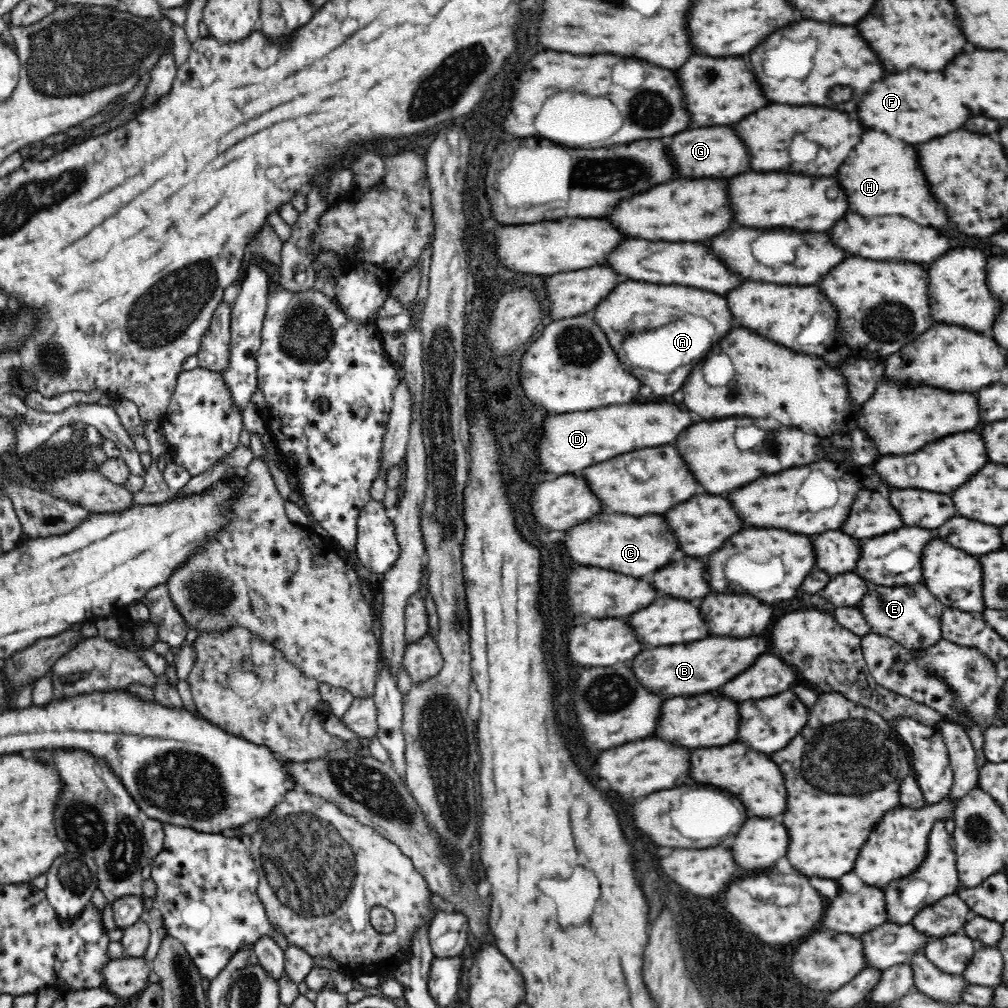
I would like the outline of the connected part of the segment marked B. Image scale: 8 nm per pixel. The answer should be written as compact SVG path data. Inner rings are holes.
M710 636L700 642L692 644L676 644L668 648L652 648L640 652L632 660L632 670L638 676L640 684L646 686L651 693L656 692L662 698L672 698L672 696L690 696L690 694L702 694L708 690L716 690L724 686L728 680L736 678L740 672L744 672L748 666L752 666L758 656L769 654L768 640L766 638L744 638L744 640L732 640L732 638L720 638L720 636ZM652 660L654 670L644 672L640 668L640 662Z

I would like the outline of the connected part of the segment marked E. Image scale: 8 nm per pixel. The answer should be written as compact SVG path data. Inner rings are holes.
M919 582L894 587L871 584L855 606L862 611L862 617L866 619L871 633L888 637L904 645L907 650L928 648L943 638L941 616L946 606ZM930 606L935 607L934 615L928 613Z

